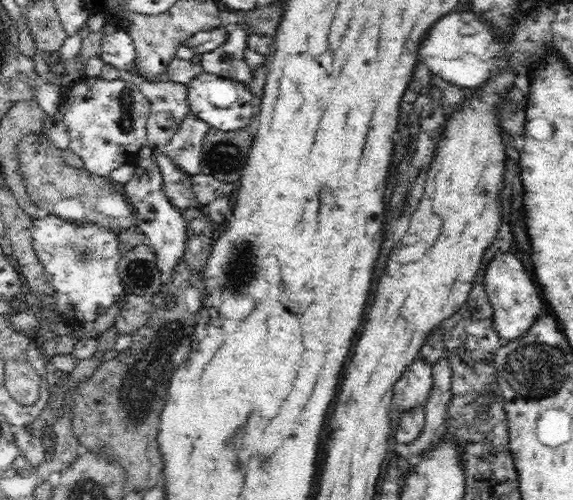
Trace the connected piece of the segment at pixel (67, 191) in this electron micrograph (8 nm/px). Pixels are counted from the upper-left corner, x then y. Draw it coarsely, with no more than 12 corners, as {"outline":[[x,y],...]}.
{"outline":[[43,133],[17,145],[27,194],[41,216],[82,222],[119,233],[134,227],[125,193],[107,176],[75,169]]}

